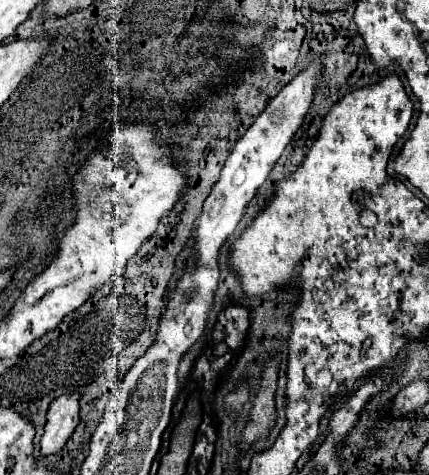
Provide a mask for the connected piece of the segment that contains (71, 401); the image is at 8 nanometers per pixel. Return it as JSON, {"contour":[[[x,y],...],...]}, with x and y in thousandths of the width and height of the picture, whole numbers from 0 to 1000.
{"contour":[[[159,829],[140,834],[117,851],[112,863],[112,888],[103,897],[103,914],[93,922],[93,956],[117,960],[135,956],[159,922],[168,918],[172,901],[186,888],[186,855],[182,855],[182,829]]]}

